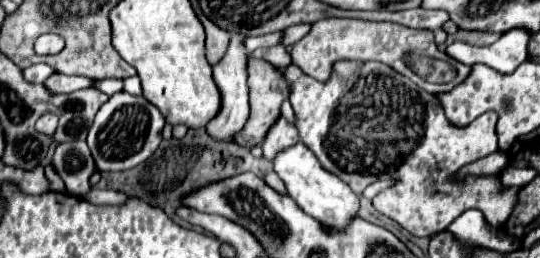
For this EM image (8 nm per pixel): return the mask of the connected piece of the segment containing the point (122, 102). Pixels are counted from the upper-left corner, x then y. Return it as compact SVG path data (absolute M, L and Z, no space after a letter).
M125 91L111 95L109 101L95 115L87 137L87 145L97 161L99 171L125 171L143 163L159 147L163 125L165 119L155 109L155 105L145 101L143 95L135 97Z

